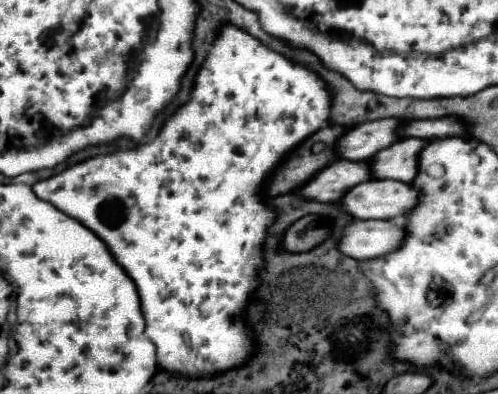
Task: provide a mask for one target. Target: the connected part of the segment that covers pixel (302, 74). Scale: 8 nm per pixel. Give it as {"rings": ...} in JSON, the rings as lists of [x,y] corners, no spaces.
{"rings":[[[229,25],[229,29],[221,29],[221,37],[217,37],[217,41],[213,41],[213,45],[209,47],[207,59],[195,77],[191,99],[175,115],[167,119],[161,133],[153,141],[135,145],[135,149],[123,149],[111,155],[99,155],[87,159],[79,165],[65,169],[55,177],[49,177],[33,185],[33,193],[39,199],[55,205],[59,211],[81,221],[85,227],[97,233],[97,237],[101,237],[109,245],[109,251],[113,253],[117,263],[127,269],[127,275],[135,281],[141,297],[141,307],[147,321],[147,337],[157,345],[157,365],[165,365],[165,369],[173,369],[173,374],[183,377],[213,377],[217,373],[241,367],[257,347],[255,337],[245,326],[242,316],[249,296],[259,285],[259,273],[265,267],[261,245],[265,239],[265,225],[273,221],[273,213],[269,213],[269,209],[263,205],[261,185],[291,149],[295,149],[301,141],[305,141],[309,135],[313,135],[317,129],[321,129],[327,123],[325,113],[329,113],[329,93],[325,93],[325,85],[317,83],[317,77],[313,77],[313,73],[301,69],[299,65],[293,65],[289,59],[281,57],[279,53],[265,49],[261,41]]]}

